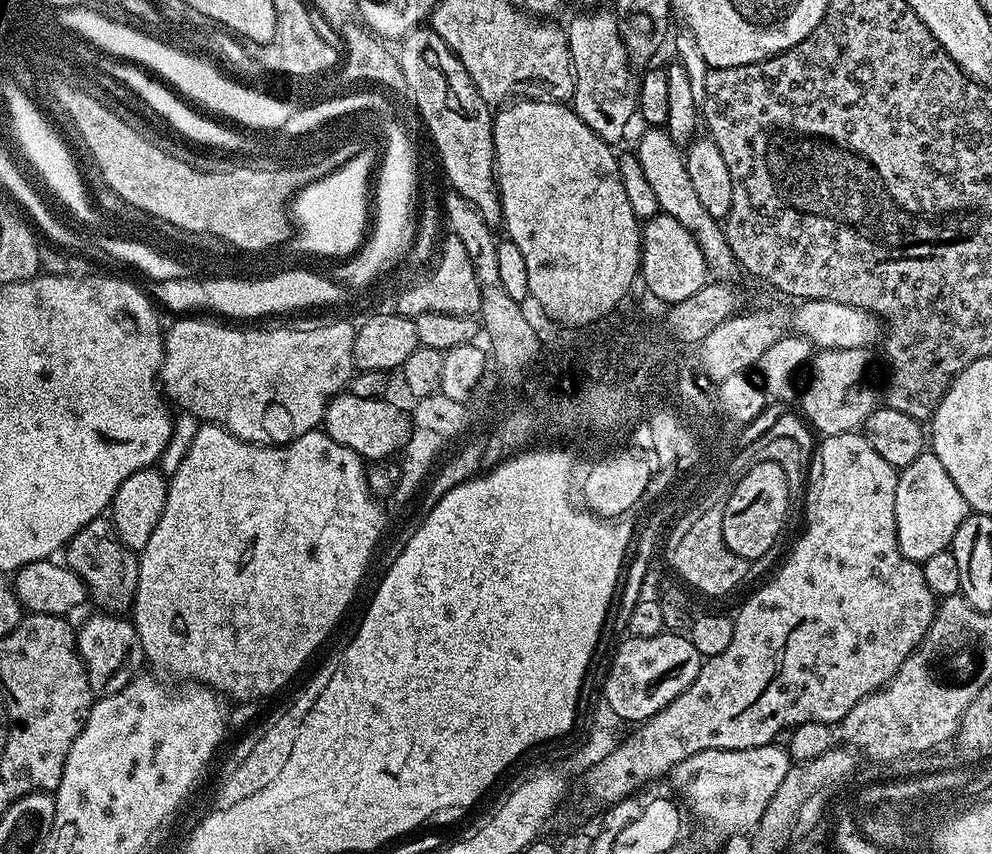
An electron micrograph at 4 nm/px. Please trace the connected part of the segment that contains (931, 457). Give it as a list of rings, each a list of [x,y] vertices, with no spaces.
[[[925,450],[910,466],[899,469],[898,490],[894,490],[894,522],[898,546],[906,558],[923,562],[934,554],[949,551],[958,526],[969,515],[966,498],[962,498],[958,486],[954,486],[942,462],[930,450]]]

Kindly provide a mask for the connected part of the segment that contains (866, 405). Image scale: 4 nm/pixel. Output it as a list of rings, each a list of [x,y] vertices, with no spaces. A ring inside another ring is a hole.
[[[826,348],[817,351],[810,361],[812,373],[808,376],[808,385],[803,385],[802,395],[798,404],[804,407],[803,419],[815,431],[820,431],[821,437],[842,434],[843,432],[854,432],[863,429],[868,417],[878,407],[878,392],[870,385],[864,384],[864,371],[868,368],[869,353],[862,348]]]

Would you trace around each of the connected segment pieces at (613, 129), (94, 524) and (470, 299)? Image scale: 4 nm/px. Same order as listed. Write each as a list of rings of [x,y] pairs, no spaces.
[[[596,10],[576,17],[566,26],[568,45],[570,46],[572,69],[575,72],[575,94],[572,107],[586,126],[603,141],[613,146],[623,138],[626,128],[639,109],[639,77],[633,71],[633,65],[625,50],[624,40],[621,38],[619,20],[613,11]]]
[[[107,515],[86,522],[86,526],[78,530],[78,534],[74,534],[72,541],[63,549],[62,560],[80,575],[88,588],[91,603],[96,603],[101,613],[124,614],[131,609],[136,597],[140,562],[137,553],[117,538]]]
[[[449,235],[443,241],[435,261],[436,269],[425,280],[417,282],[413,288],[408,288],[396,300],[395,311],[402,316],[413,318],[427,312],[441,312],[451,316],[475,317],[480,311],[480,296],[478,278],[475,277],[474,262],[466,252],[458,236]]]

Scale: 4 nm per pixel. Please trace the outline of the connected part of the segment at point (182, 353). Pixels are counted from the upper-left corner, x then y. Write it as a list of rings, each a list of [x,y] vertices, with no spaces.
[[[176,318],[172,325],[167,325],[164,333],[164,361],[160,367],[159,381],[162,391],[173,405],[177,404],[177,409],[188,412],[201,422],[209,424],[219,424],[227,432],[237,436],[239,440],[247,440],[249,444],[261,446],[279,446],[288,444],[291,440],[302,438],[302,434],[315,432],[321,427],[324,419],[324,411],[328,401],[334,396],[345,391],[346,385],[354,375],[354,338],[356,328],[348,325],[344,320],[336,320],[333,324],[328,324],[325,328],[250,328],[243,332],[240,328],[227,328],[224,324],[215,324],[215,319],[192,320],[196,318]]]

